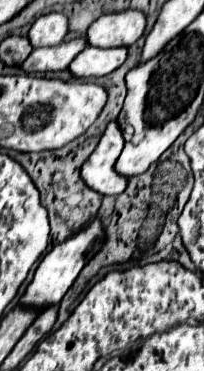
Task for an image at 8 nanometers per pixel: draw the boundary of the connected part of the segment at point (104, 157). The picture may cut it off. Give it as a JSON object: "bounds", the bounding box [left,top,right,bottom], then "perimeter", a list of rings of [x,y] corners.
{"bounds":[80,121,128,195],"perimeter":[[[112,121],[106,127],[106,133],[102,135],[98,147],[84,161],[82,171],[80,171],[84,183],[90,189],[94,189],[96,193],[100,193],[100,195],[120,195],[126,189],[128,179],[120,177],[114,171],[114,161],[118,159],[122,147],[124,147],[122,131],[120,131],[118,123]]]}

